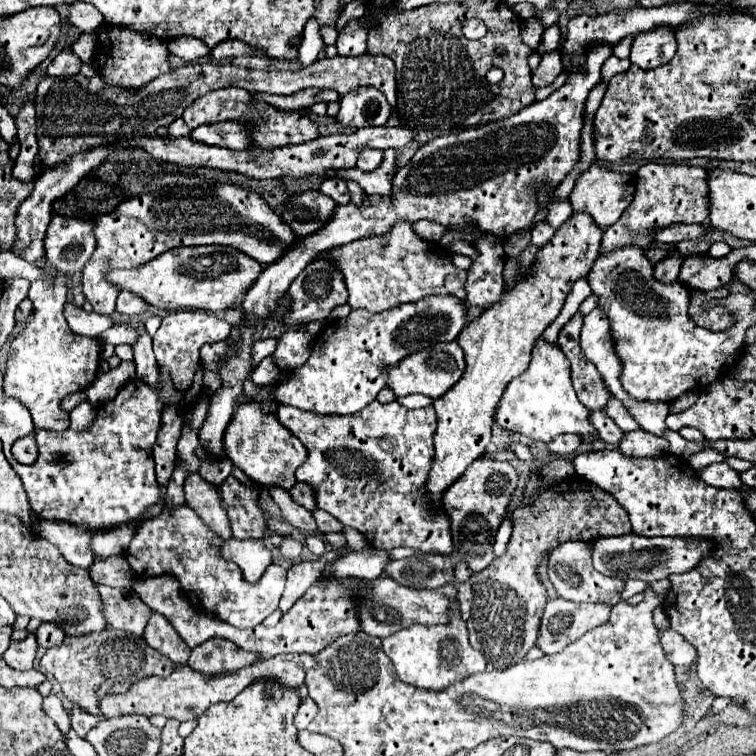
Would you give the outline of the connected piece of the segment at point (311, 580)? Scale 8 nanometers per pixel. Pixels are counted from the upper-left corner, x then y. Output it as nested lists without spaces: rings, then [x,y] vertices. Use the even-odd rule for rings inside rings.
[[[347,546],[343,548],[335,548],[331,552],[325,552],[319,560],[315,562],[299,562],[299,564],[293,564],[287,572],[287,586],[285,586],[285,592],[283,592],[283,598],[281,598],[281,604],[279,604],[279,610],[285,614],[303,594],[305,590],[315,584],[321,576],[321,570],[327,562],[343,556],[345,552],[349,552]]]

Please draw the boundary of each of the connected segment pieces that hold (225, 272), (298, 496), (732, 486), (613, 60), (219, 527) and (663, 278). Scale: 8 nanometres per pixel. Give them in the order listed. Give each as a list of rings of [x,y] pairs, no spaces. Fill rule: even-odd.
[[[193,246],[169,250],[153,262],[133,270],[107,270],[107,280],[121,288],[137,294],[149,306],[161,310],[205,310],[205,312],[223,312],[231,308],[237,296],[253,286],[255,278],[263,272],[263,266],[245,256],[243,252],[229,246]]]
[[[297,482],[297,484],[289,490],[289,494],[291,494],[291,498],[293,498],[297,504],[301,504],[303,508],[307,508],[307,510],[315,510],[315,508],[317,508],[317,504],[315,504],[315,492],[313,492],[313,488],[311,488],[309,484]]]
[[[727,462],[711,464],[711,466],[703,468],[699,472],[699,478],[715,488],[725,488],[725,490],[741,490],[743,488],[741,476]]]
[[[617,56],[607,58],[607,60],[605,60],[605,64],[603,64],[603,68],[601,68],[603,82],[607,82],[611,76],[615,76],[615,74],[619,74],[619,72],[627,70],[629,66],[631,66],[631,62],[629,62],[629,60],[619,60]]]
[[[197,472],[187,476],[184,483],[184,497],[187,506],[191,506],[197,516],[211,526],[211,530],[215,534],[219,534],[221,538],[231,538],[231,526],[229,526],[229,518],[225,514],[221,496],[219,496],[219,488],[205,482]]]
[[[673,254],[669,258],[665,258],[663,262],[659,262],[655,266],[655,272],[657,272],[657,280],[659,282],[677,282],[679,278],[679,270],[681,270],[681,262],[683,262],[683,256],[681,254]]]

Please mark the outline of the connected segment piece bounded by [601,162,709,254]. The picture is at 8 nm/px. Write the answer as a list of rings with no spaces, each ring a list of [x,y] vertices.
[[[649,162],[637,172],[637,188],[633,202],[623,212],[623,216],[607,228],[601,242],[601,254],[627,244],[637,244],[647,248],[651,244],[651,230],[667,228],[671,224],[703,224],[709,218],[709,200],[705,200],[707,170],[687,164],[655,164]]]

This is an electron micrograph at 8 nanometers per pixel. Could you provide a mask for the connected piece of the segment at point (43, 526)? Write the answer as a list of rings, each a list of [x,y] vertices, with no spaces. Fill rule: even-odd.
[[[35,520],[33,528],[41,538],[55,544],[69,564],[79,568],[87,568],[93,564],[95,556],[89,548],[89,542],[93,536],[91,530],[87,528],[83,530],[65,522],[51,522],[51,520],[45,520],[45,522]]]

